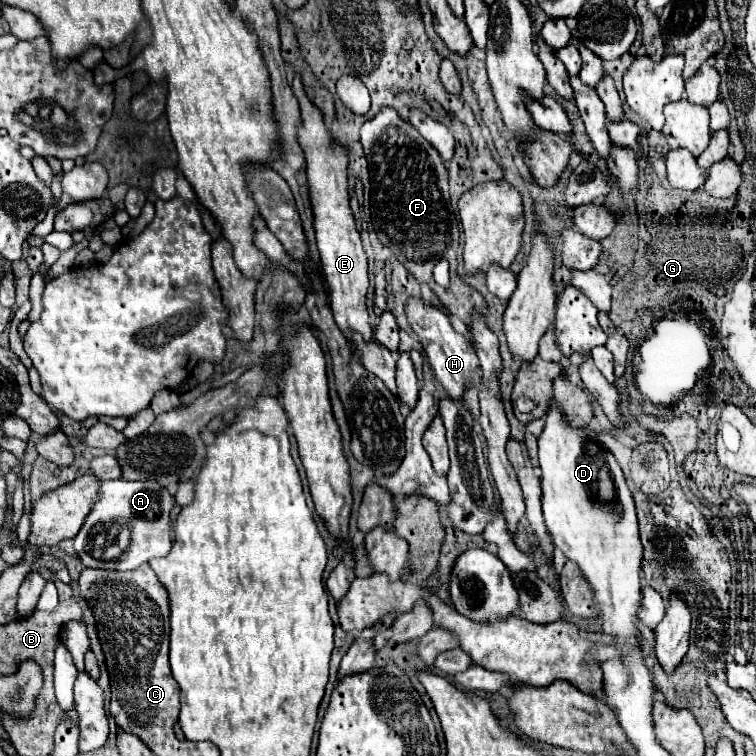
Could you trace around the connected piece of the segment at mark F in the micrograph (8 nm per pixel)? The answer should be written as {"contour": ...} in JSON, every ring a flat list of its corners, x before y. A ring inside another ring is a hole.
{"contour":[[382,108,374,118,366,120,360,130,360,142,370,170,370,196,372,196,372,224,384,246,394,250,402,266,406,266,418,282,424,282,438,294,440,302,460,318,470,324,470,312,486,310,486,300,482,294,458,278,458,220,450,206,448,194,448,170,436,148,428,144,412,128,408,120,402,120,394,108],[440,258,450,262,450,286,442,288,432,278,432,268]]}

